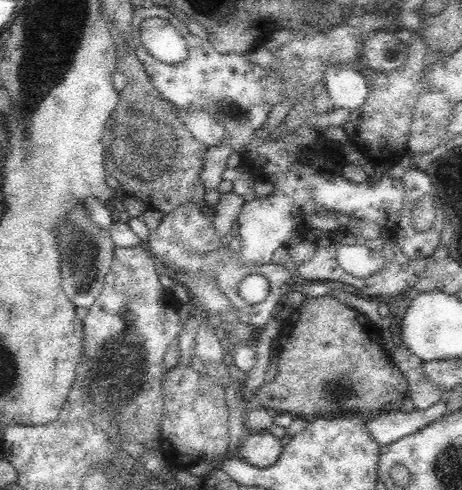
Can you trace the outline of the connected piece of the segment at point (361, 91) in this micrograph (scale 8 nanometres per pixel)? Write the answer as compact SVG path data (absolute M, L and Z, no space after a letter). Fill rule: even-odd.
M347 63L333 64L325 69L324 86L335 108L352 111L360 108L369 93L368 81L364 72L350 70Z

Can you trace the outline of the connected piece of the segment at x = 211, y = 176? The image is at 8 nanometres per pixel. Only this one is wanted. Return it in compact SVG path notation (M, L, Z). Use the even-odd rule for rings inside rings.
M224 140L216 146L209 146L204 152L204 168L201 168L200 180L206 192L216 189L222 181L223 172L228 168L228 156L235 152L234 147Z

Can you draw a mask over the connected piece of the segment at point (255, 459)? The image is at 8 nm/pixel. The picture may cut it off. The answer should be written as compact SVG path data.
M247 432L234 455L249 462L252 466L268 468L278 460L282 449L280 439L272 433Z

